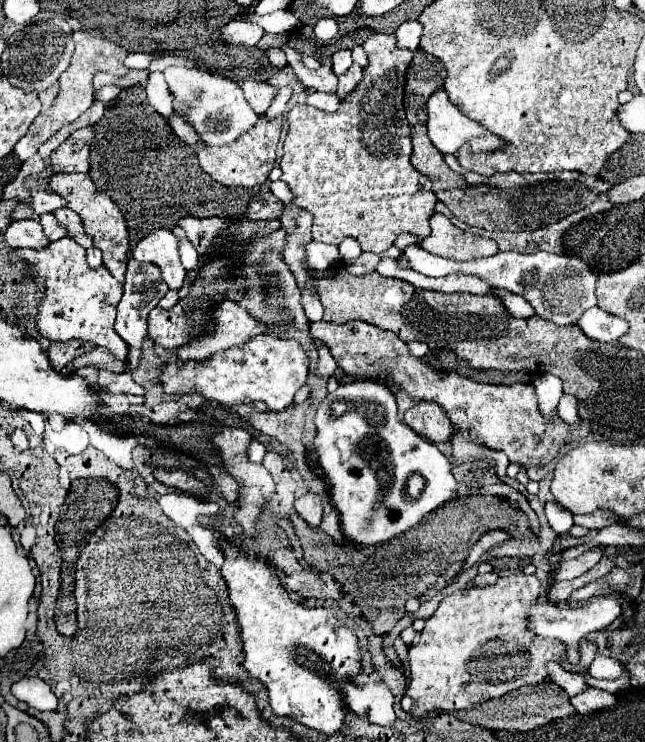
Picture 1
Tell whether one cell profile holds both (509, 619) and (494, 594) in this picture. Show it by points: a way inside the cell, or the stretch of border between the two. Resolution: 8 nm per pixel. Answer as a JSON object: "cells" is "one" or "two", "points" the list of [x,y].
{"cells":"one","points":[[498,616],[500,605]]}

